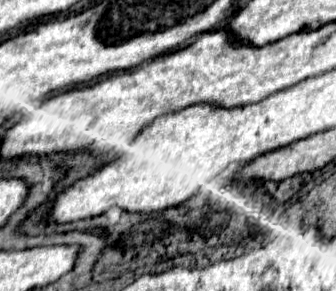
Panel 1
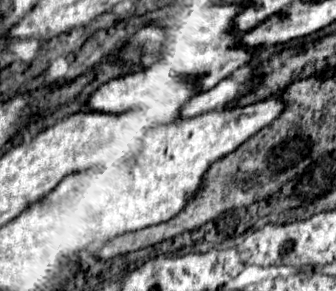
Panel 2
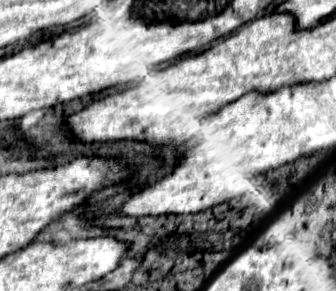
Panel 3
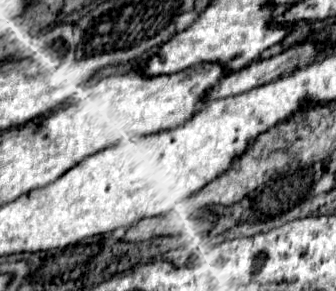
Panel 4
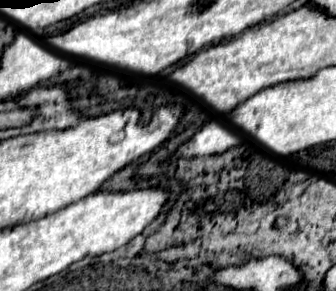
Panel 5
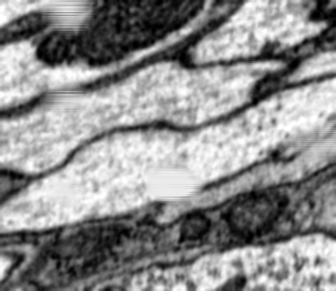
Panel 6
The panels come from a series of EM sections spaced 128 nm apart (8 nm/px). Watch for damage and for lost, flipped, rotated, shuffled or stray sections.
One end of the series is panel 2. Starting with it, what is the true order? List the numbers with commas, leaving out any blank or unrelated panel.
2, 4, 6, 1, 3, 5

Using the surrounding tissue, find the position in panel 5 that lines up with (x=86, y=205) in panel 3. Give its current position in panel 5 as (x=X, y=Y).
(x=80, y=178)

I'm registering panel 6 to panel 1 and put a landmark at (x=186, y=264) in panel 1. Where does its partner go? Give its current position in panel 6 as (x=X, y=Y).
(x=164, y=265)

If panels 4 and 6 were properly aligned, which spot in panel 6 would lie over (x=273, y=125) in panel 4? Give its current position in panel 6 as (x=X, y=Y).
(x=263, y=136)

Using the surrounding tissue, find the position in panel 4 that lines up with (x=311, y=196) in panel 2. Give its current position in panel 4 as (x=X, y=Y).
(x=292, y=198)

